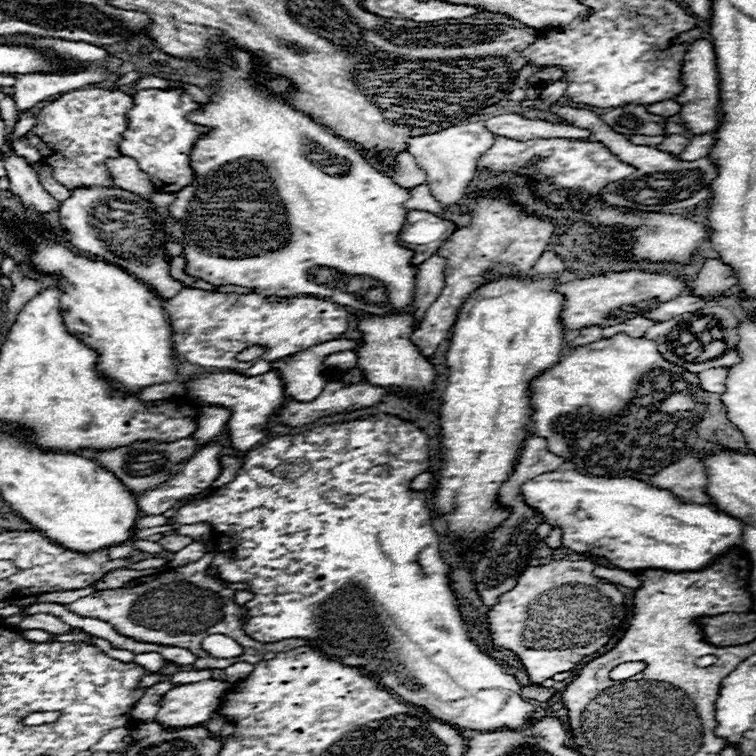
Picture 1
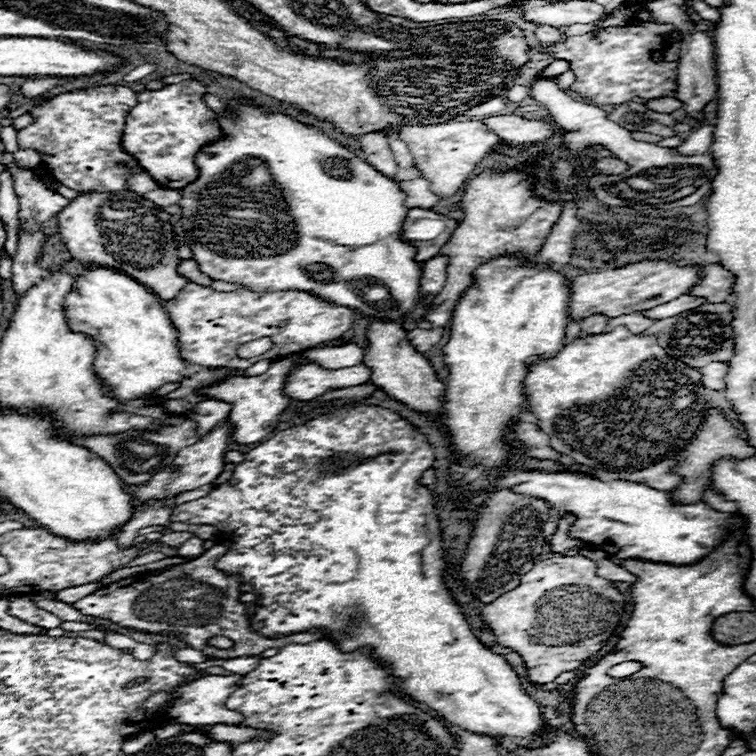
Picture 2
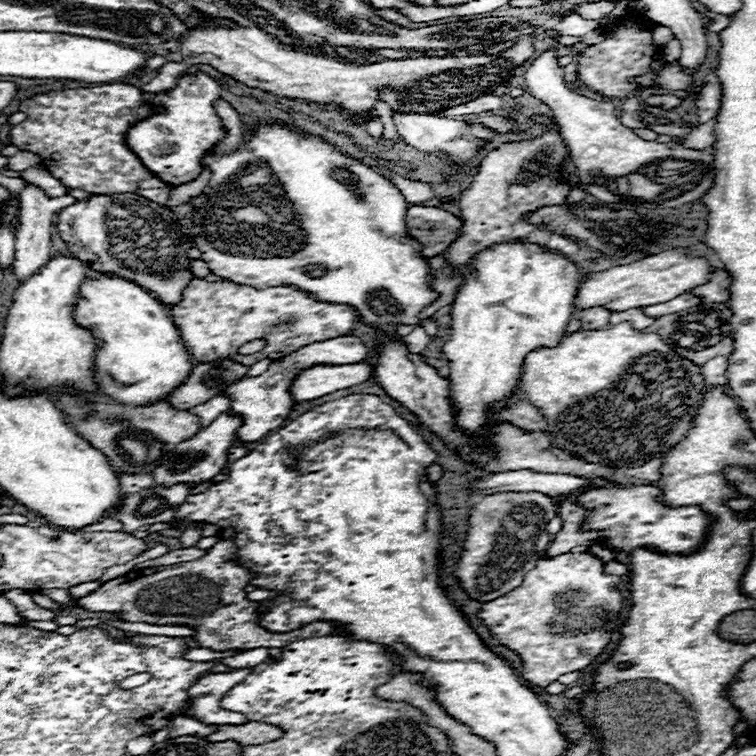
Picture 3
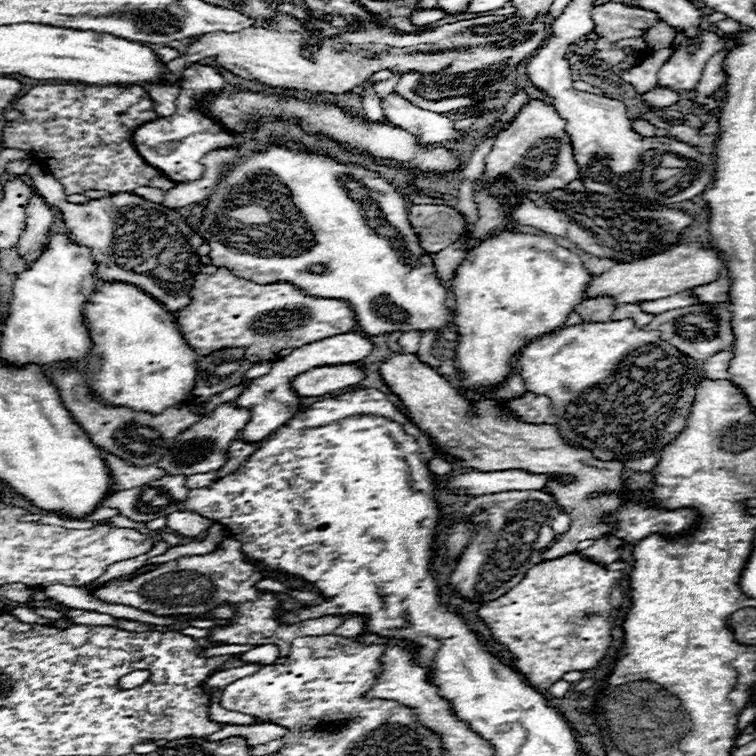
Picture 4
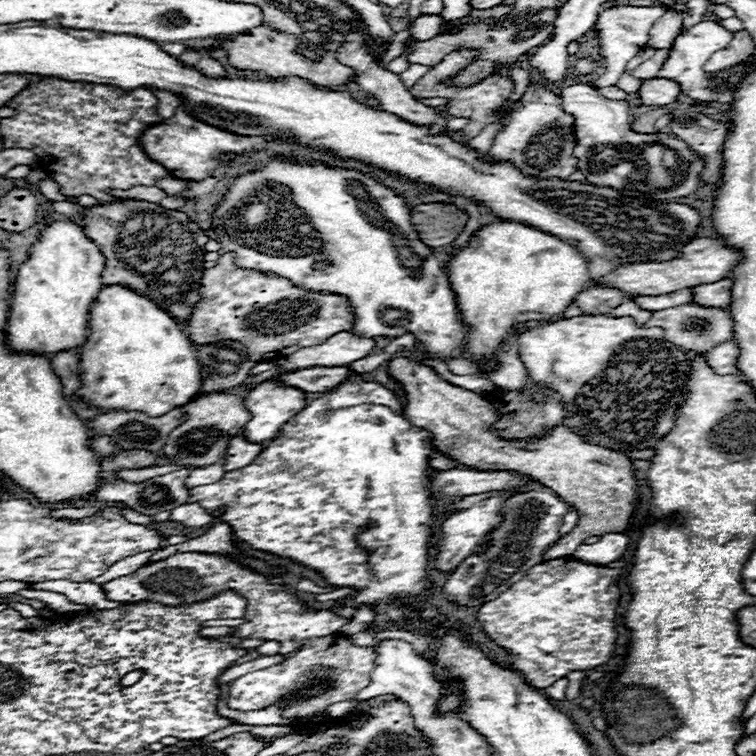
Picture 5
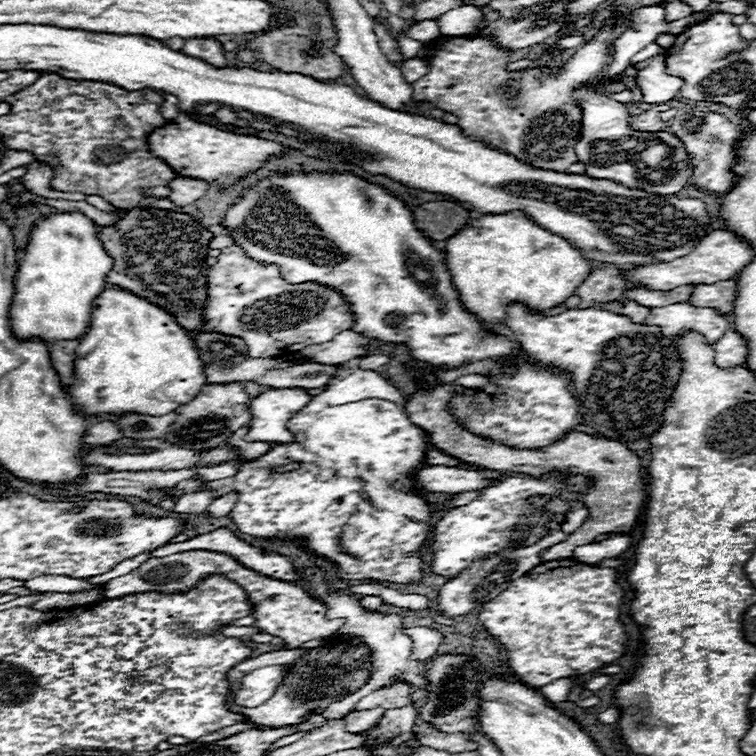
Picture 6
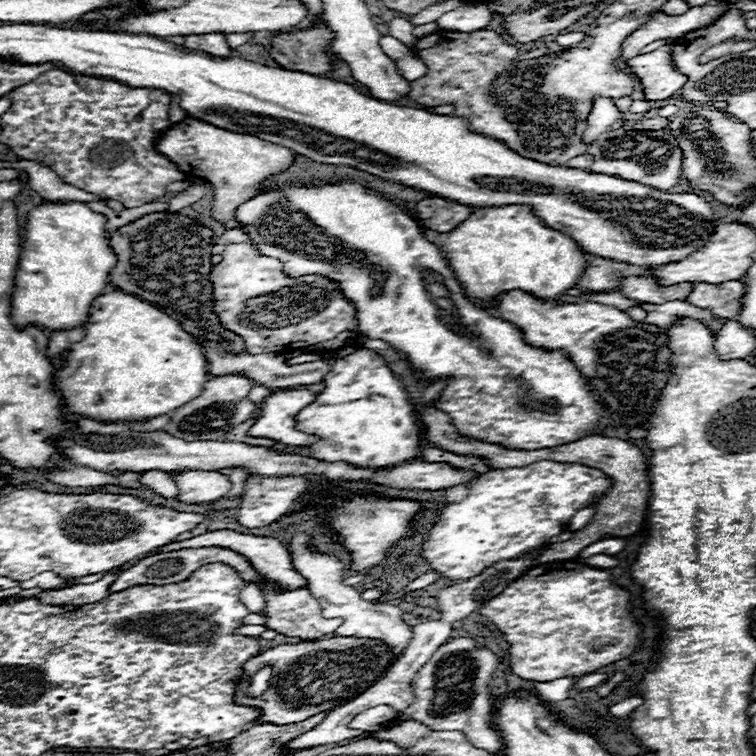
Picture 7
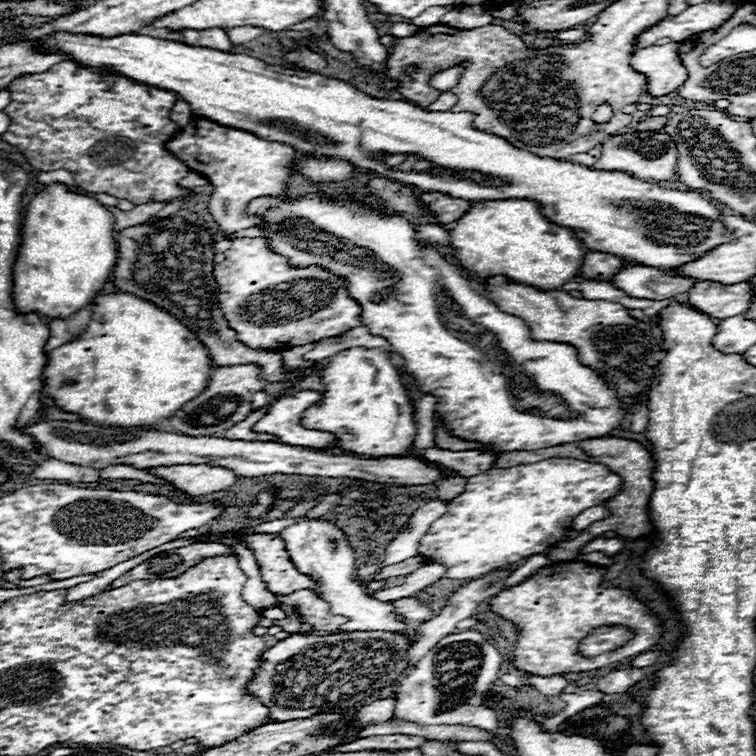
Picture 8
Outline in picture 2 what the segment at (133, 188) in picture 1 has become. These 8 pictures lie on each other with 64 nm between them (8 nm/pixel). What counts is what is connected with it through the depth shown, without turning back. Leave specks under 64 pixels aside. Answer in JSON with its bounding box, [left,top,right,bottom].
[126,170,158,196]

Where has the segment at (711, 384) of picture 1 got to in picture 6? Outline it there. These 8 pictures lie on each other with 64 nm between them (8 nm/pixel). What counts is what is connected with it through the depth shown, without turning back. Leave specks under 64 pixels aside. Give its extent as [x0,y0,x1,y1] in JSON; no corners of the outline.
[714,330,748,368]

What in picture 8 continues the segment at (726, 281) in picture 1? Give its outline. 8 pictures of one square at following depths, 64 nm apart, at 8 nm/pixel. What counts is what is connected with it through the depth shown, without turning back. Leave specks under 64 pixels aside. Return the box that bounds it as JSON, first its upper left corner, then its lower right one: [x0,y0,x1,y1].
[688,282,752,318]

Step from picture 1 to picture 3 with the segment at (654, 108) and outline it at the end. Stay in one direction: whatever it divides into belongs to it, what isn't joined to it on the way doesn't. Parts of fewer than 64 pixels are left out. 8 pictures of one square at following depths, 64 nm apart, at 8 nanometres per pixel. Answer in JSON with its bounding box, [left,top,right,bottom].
[644,94,680,110]

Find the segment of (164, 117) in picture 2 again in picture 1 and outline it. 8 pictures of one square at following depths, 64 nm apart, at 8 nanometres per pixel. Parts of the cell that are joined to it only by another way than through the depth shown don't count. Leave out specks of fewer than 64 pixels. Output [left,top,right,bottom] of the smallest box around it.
[120,90,206,192]

